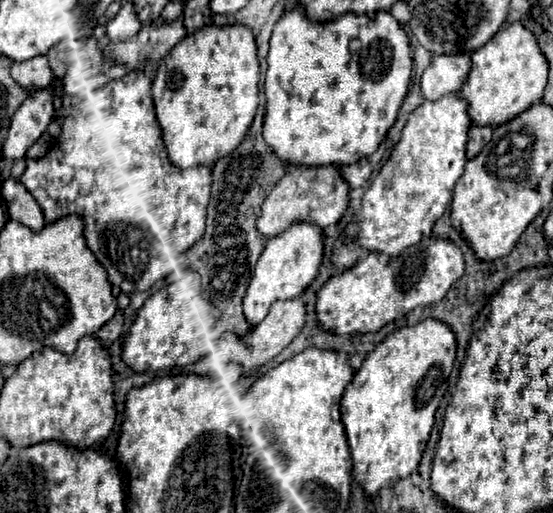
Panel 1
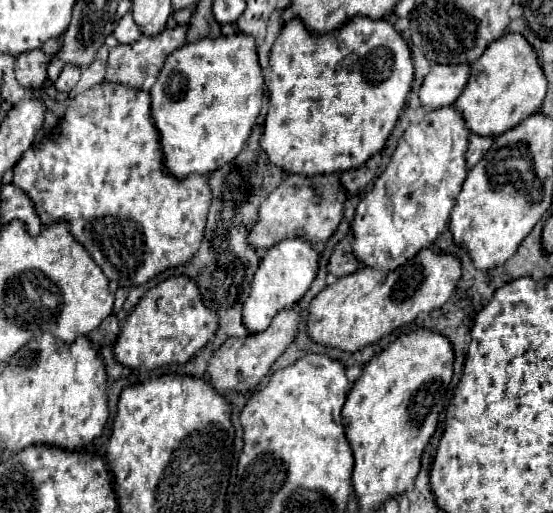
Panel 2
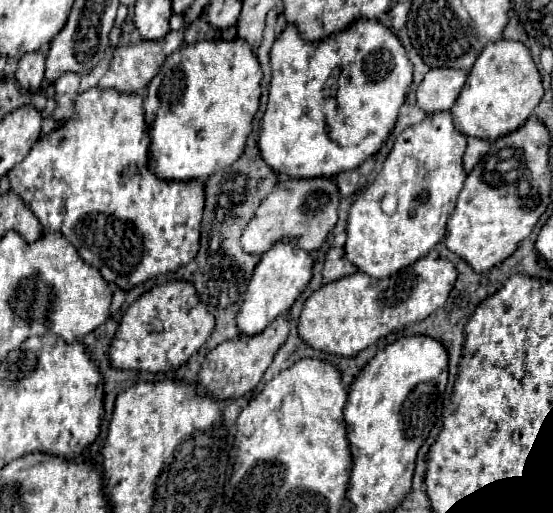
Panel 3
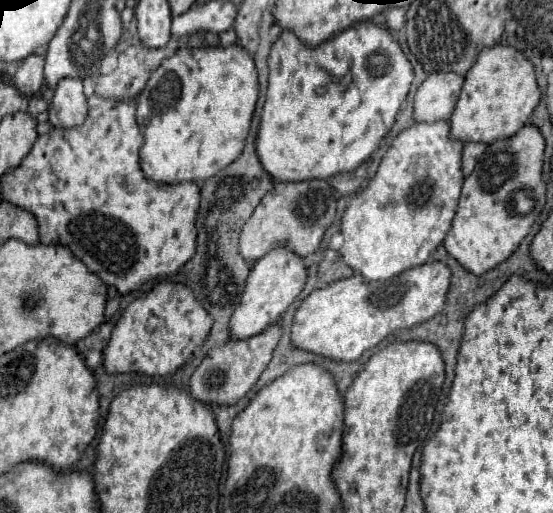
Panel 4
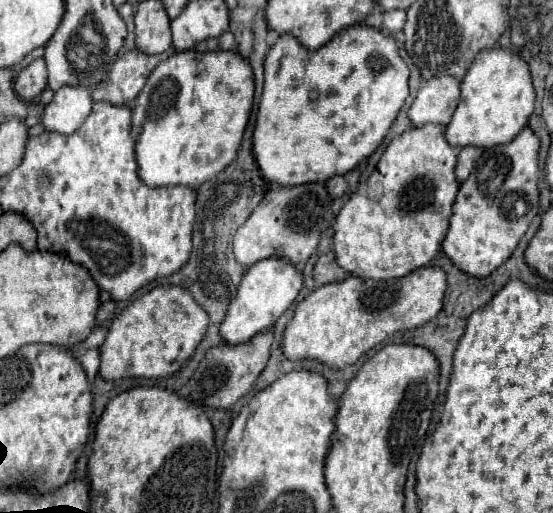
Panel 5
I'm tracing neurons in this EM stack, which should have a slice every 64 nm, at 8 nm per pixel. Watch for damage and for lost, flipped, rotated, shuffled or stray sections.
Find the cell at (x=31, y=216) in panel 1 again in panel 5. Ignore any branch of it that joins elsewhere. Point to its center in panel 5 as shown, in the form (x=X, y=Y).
(x=12, y=228)

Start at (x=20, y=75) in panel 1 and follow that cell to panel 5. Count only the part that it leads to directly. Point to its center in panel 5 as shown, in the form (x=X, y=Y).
(x=31, y=81)

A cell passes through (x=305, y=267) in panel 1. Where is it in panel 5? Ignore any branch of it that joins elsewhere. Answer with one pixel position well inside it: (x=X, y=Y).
(x=267, y=290)

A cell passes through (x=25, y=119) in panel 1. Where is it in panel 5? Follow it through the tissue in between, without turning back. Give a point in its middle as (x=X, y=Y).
(x=6, y=148)

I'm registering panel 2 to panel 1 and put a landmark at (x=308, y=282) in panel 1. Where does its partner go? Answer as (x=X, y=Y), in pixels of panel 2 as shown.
(x=311, y=287)

